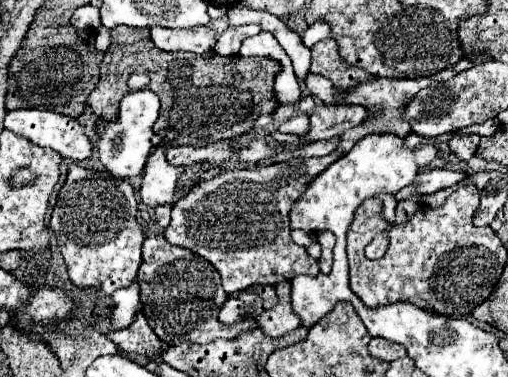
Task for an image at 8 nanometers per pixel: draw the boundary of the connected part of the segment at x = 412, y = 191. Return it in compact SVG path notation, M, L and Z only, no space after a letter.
M426 169L420 171L418 177L414 179L414 183L410 183L408 187L404 187L402 191L396 193L396 201L408 199L412 195L426 195L426 193L436 193L440 189L452 187L460 181L466 179L466 173L458 173L458 171L448 171L448 169Z

